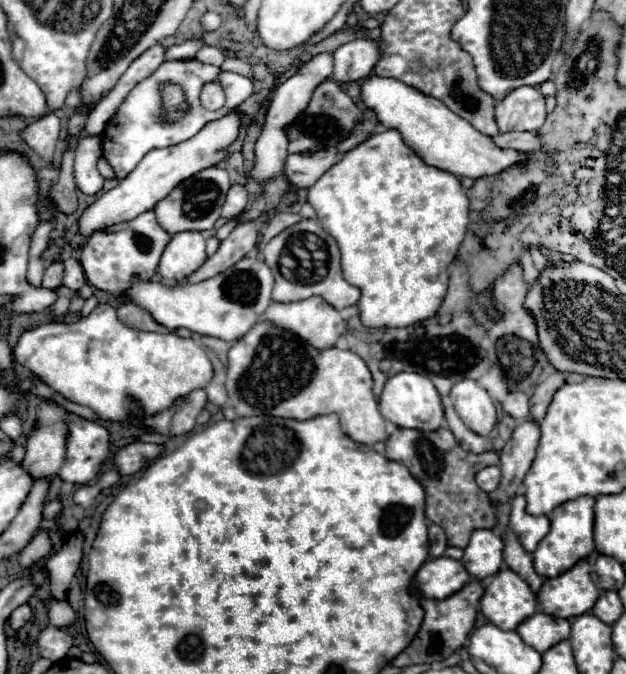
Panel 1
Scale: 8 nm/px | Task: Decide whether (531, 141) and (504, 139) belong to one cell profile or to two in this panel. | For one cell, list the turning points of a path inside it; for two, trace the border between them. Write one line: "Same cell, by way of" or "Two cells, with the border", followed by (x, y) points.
Same cell, by way of (518, 136)

